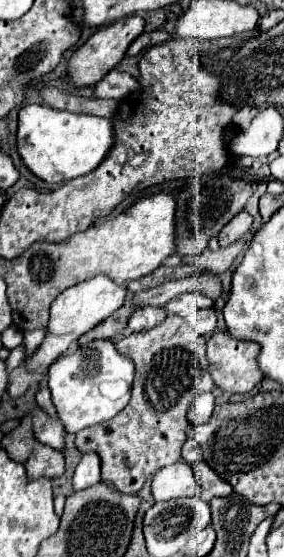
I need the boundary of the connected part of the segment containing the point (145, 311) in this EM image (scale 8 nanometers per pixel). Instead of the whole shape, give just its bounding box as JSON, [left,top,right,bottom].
[129,307,167,331]

